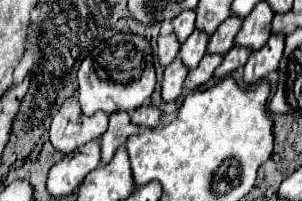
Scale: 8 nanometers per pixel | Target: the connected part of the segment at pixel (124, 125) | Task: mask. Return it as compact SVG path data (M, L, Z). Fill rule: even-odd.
M117 111L109 115L109 129L101 137L101 163L109 163L117 147L125 145L131 135L139 133L139 127L131 123L127 111Z

